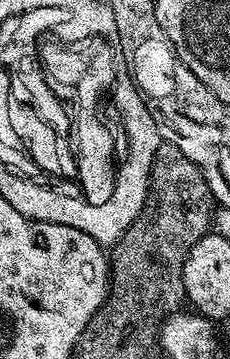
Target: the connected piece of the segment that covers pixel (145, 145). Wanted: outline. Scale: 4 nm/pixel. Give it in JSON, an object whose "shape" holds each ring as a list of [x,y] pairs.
{"shape":[[[132,83],[127,85],[115,84],[112,89],[114,91],[114,100],[118,108],[120,123],[123,123],[122,131],[126,137],[126,164],[121,164],[120,170],[117,172],[114,180],[114,192],[108,201],[104,201],[104,205],[97,207],[96,205],[88,205],[86,200],[77,194],[68,193],[65,199],[62,199],[62,219],[58,219],[56,225],[68,225],[72,229],[85,229],[88,237],[92,237],[96,242],[103,245],[112,245],[122,236],[128,229],[128,225],[132,225],[132,221],[136,221],[136,217],[142,212],[142,206],[146,204],[146,192],[150,190],[150,170],[152,169],[152,161],[156,157],[156,149],[160,142],[158,134],[158,126],[151,115],[149,104],[146,102],[145,96],[138,93],[137,87]]]}

